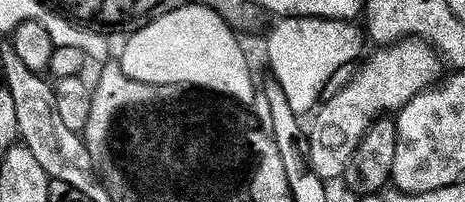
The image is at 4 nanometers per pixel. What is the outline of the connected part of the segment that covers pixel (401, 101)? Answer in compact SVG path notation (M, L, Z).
M395 40L373 50L375 52L366 61L363 59L357 65L359 68L355 70L354 77L339 92L332 93L330 97L327 95L317 105L314 121L308 124L309 167L322 181L331 182L345 173L352 150L356 150L373 120L397 113L413 96L431 87L443 75L442 57L423 40Z

